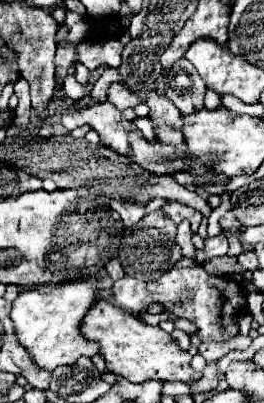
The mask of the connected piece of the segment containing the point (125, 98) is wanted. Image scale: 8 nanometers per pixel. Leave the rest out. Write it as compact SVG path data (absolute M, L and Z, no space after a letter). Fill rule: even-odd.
M112 83L108 89L108 99L118 107L118 109L128 109L128 107L136 107L142 103L142 99L138 95L134 95L128 87L124 87L122 83Z

